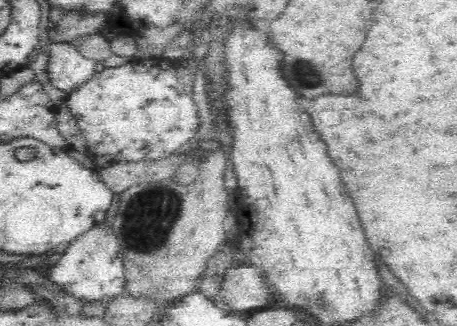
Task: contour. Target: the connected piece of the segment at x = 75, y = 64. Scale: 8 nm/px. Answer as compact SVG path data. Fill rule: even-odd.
M52 43L47 52L47 80L60 90L70 93L92 78L96 60L82 55L79 47L66 43Z

